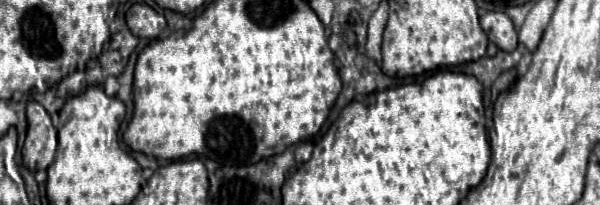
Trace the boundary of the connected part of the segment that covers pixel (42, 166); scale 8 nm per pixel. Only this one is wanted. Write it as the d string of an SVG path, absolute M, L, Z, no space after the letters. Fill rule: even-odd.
M36 101L28 103L26 117L28 117L28 135L26 135L26 143L22 147L24 165L30 171L46 170L56 156L57 129L53 126L46 109Z

